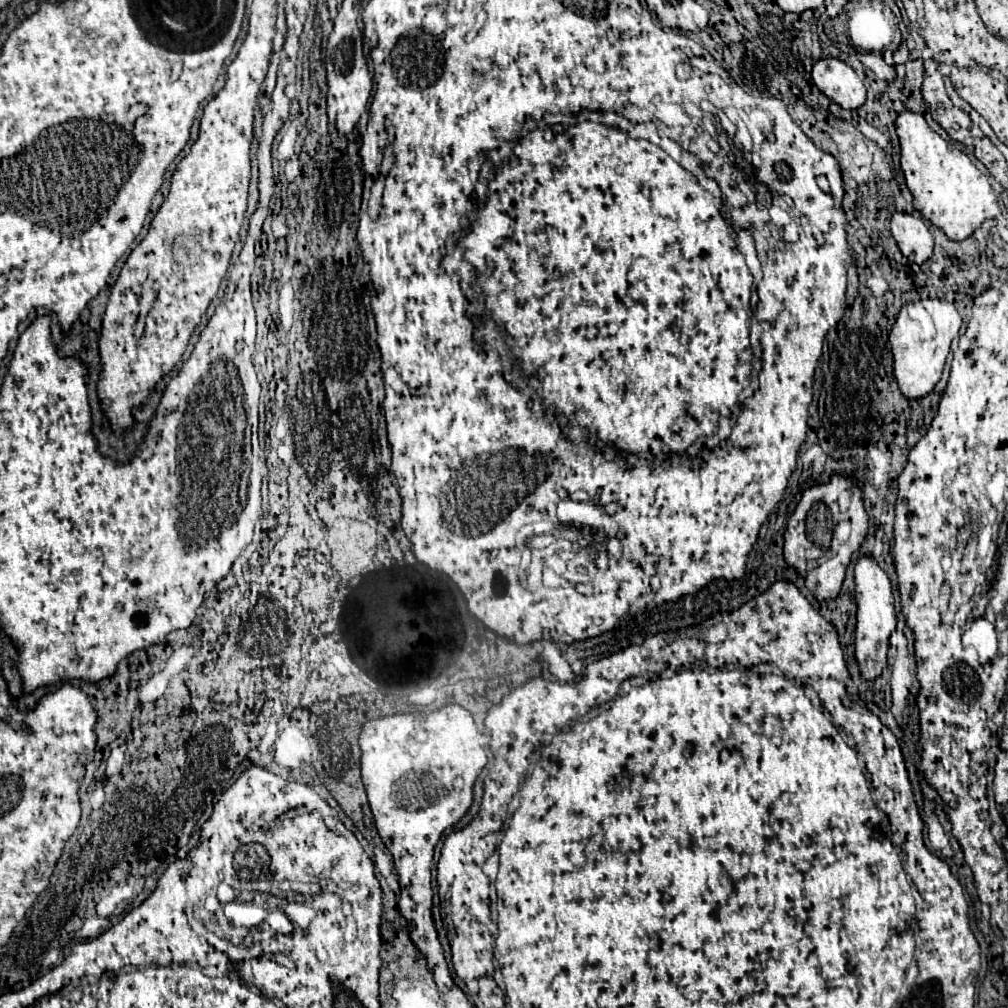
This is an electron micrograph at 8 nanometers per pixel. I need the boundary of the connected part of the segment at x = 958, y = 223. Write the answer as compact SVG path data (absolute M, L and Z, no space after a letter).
M903 111L899 113L895 127L901 143L901 169L905 173L907 187L913 193L913 207L935 227L939 227L951 241L967 239L983 225L983 221L997 219L1001 215L997 195L991 189L989 179L961 149L935 133L923 115Z

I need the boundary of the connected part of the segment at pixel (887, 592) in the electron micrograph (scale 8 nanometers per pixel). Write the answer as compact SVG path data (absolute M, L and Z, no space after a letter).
M859 557L855 565L855 599L857 599L857 629L855 629L855 657L865 679L875 679L887 666L889 635L895 631L895 607L889 575L873 557Z

